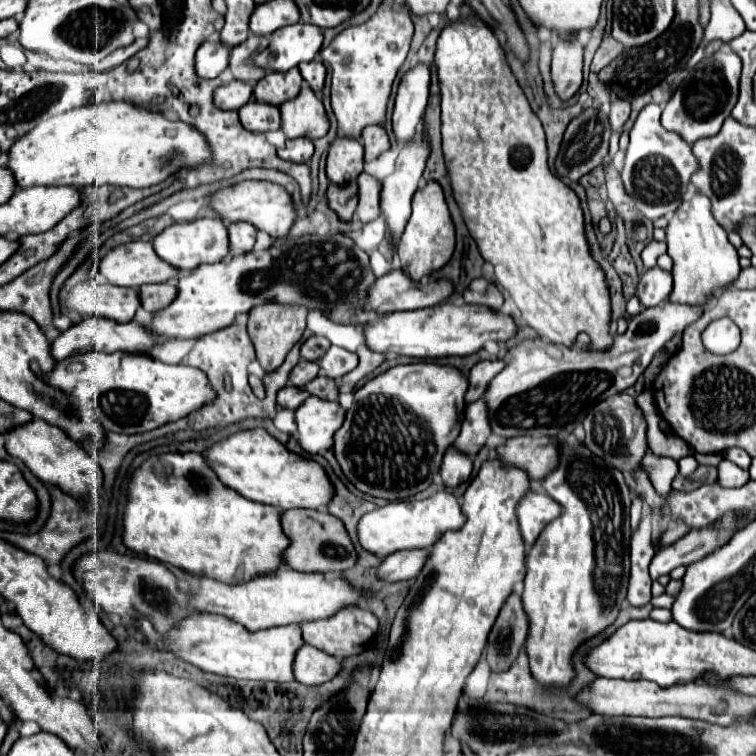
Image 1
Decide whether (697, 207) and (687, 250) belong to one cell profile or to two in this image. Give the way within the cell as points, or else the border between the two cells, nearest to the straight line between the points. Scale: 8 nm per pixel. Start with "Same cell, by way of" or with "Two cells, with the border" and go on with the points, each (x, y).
Same cell, by way of (693, 229), (689, 244)

